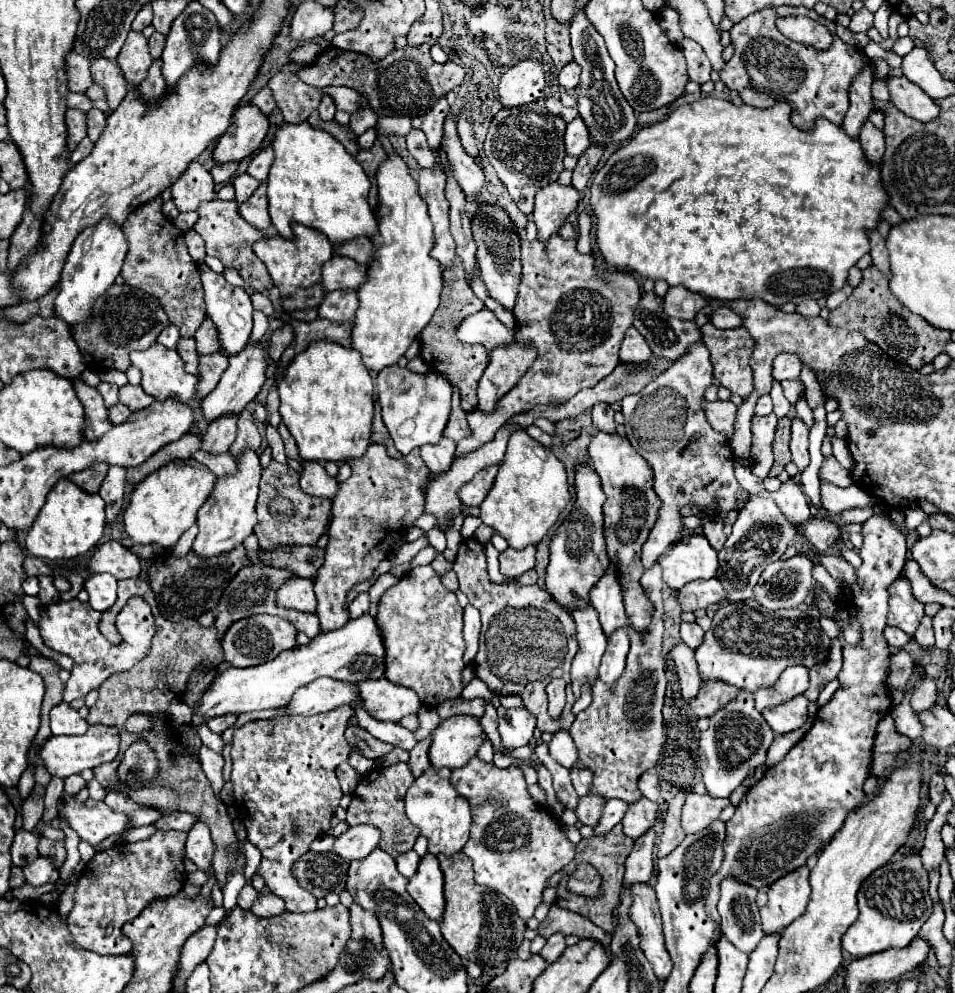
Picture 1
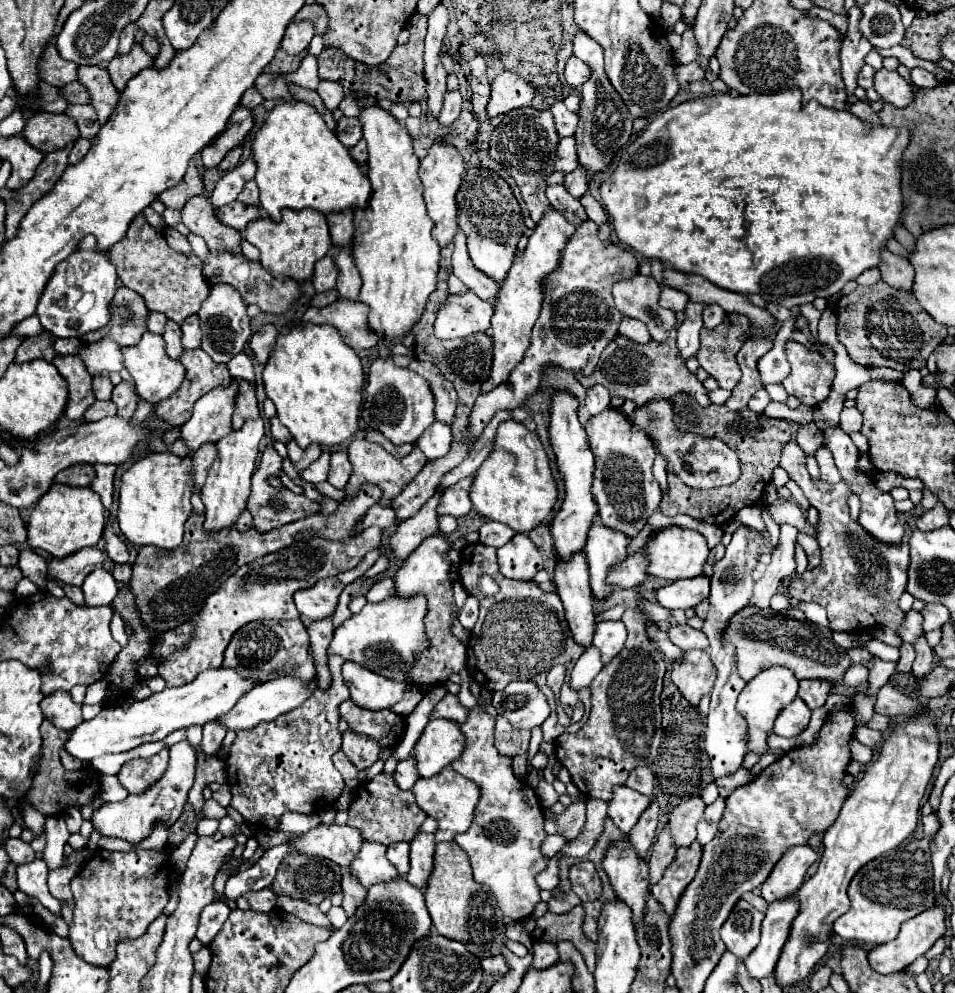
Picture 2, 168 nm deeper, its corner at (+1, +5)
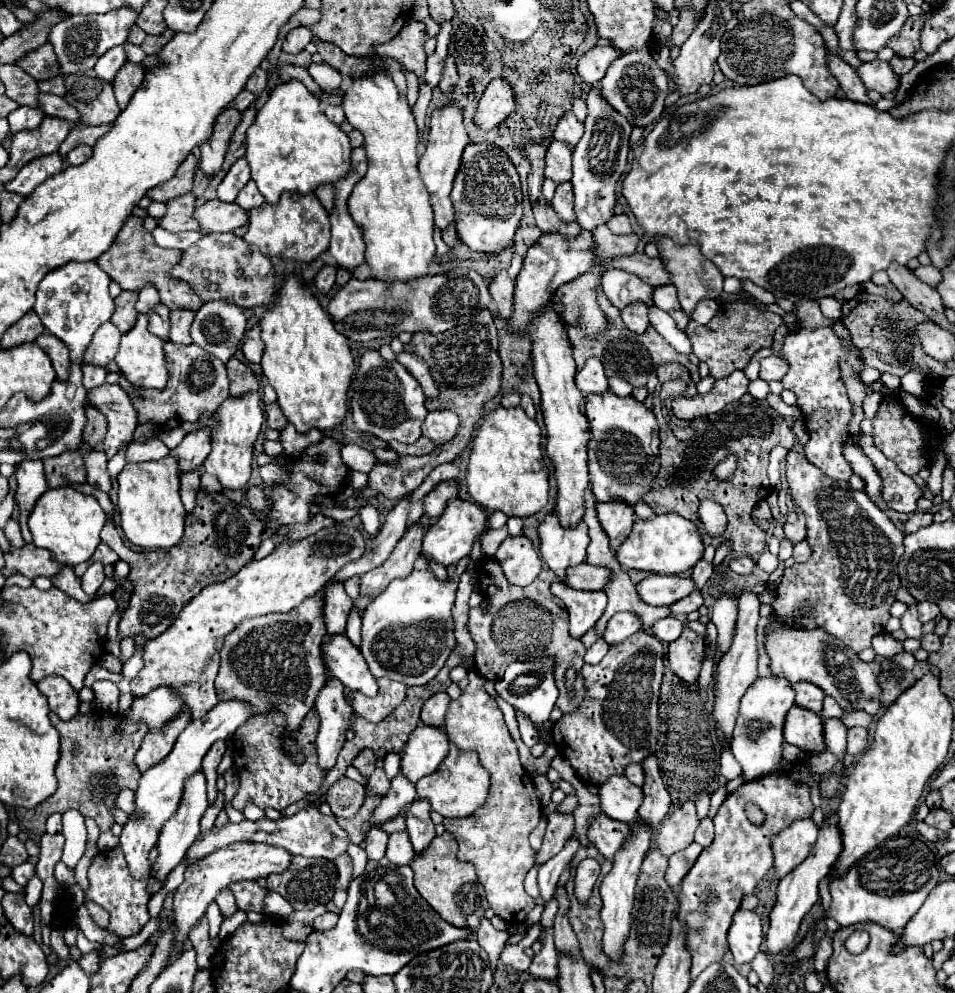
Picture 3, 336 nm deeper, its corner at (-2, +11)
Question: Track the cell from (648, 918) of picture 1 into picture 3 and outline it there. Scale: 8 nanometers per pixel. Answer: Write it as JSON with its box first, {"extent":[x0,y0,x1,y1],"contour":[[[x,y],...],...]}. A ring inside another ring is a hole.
{"extent":[588,813,632,861],"contour":[[[600,813],[600,817],[594,819],[588,829],[590,841],[598,847],[598,851],[608,861],[614,861],[614,855],[622,849],[622,845],[626,843],[626,839],[630,835],[632,835],[632,831],[626,823],[618,823],[614,819],[606,817],[604,813]]]}

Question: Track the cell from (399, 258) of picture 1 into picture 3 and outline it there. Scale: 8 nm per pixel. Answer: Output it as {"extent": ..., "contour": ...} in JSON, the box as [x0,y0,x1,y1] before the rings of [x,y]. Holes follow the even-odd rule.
{"extent":[328,73,436,287],"contour":[[[376,73],[372,77],[354,79],[352,87],[344,91],[342,107],[350,125],[362,131],[364,147],[356,147],[352,151],[354,173],[336,185],[338,209],[334,209],[330,215],[332,241],[328,251],[336,259],[338,267],[354,273],[354,269],[364,263],[366,243],[366,263],[372,269],[372,279],[384,281],[386,287],[394,285],[396,281],[408,283],[412,279],[426,277],[430,273],[430,265],[436,259],[436,223],[430,205],[430,193],[418,177],[420,139],[410,105],[404,97],[400,97],[388,73]]]}

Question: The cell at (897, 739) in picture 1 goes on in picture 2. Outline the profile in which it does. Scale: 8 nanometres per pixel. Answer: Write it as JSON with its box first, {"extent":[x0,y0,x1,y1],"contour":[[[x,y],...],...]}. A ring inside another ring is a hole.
{"extent":[855,725,883,747],"contour":[[[859,725],[859,727],[855,729],[855,739],[857,739],[859,743],[867,745],[867,747],[877,747],[877,745],[883,743],[883,735],[881,735],[879,731],[873,731],[873,729],[865,727],[865,725]]]}

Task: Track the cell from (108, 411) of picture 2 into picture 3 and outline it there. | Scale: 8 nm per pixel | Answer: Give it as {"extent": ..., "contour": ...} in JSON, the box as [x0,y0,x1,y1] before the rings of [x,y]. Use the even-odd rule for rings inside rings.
{"extent":[82,405,106,447],"contour":[[[86,405],[86,427],[82,439],[90,445],[96,447],[106,435],[106,417],[92,405]]]}

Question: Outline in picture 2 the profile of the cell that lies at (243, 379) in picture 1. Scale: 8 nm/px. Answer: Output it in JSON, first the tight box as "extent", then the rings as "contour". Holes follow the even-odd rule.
{"extent":[181,381,237,457],"contour":[[[231,381],[229,387],[215,387],[197,399],[191,419],[181,425],[181,439],[187,445],[191,457],[203,443],[217,443],[231,431],[231,413],[235,409],[237,387]]]}

